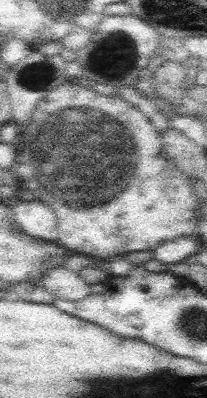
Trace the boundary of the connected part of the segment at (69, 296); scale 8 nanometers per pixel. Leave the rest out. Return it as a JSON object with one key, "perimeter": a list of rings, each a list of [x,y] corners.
{"perimeter":[[[55,266],[50,272],[43,274],[41,284],[53,294],[54,299],[81,301],[91,293],[90,283],[79,272],[64,266]]]}

